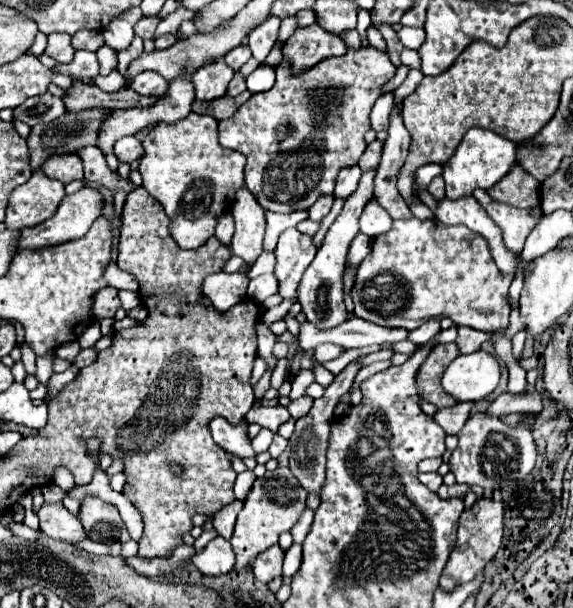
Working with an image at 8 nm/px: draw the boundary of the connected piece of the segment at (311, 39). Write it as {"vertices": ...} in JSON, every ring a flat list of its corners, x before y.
{"vertices":[[318,24,298,28,284,44,284,60,292,62,294,72,302,72,326,56,338,56,344,52,346,44]]}

